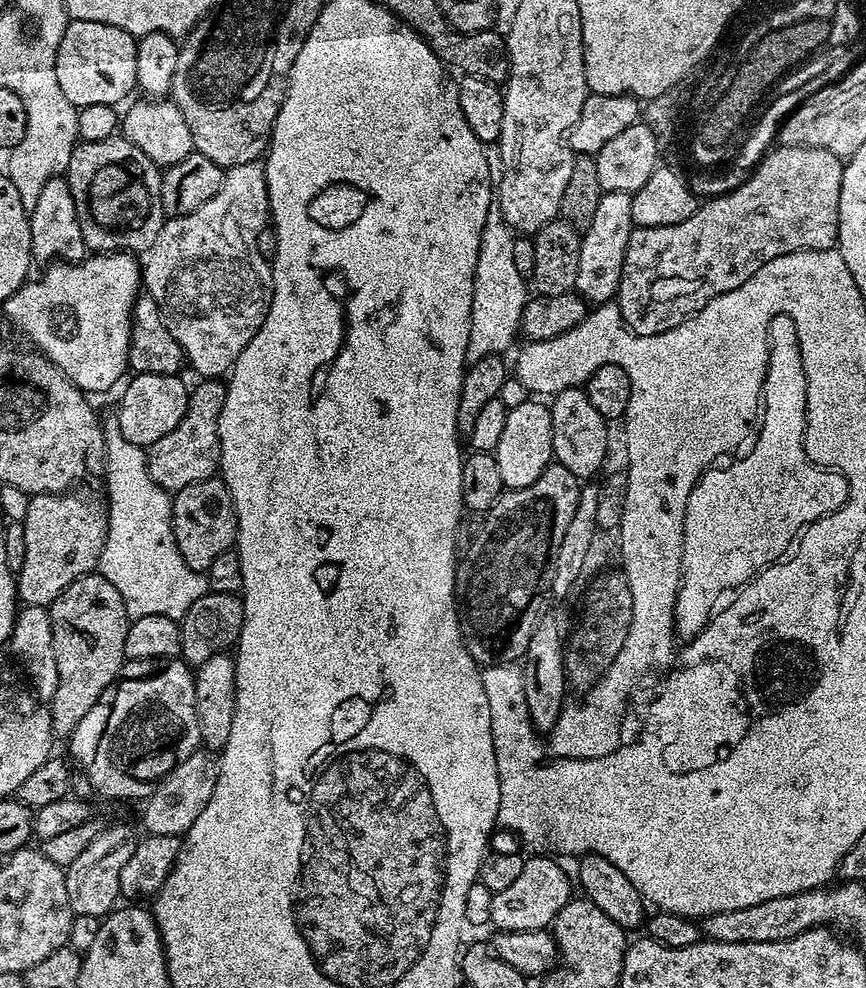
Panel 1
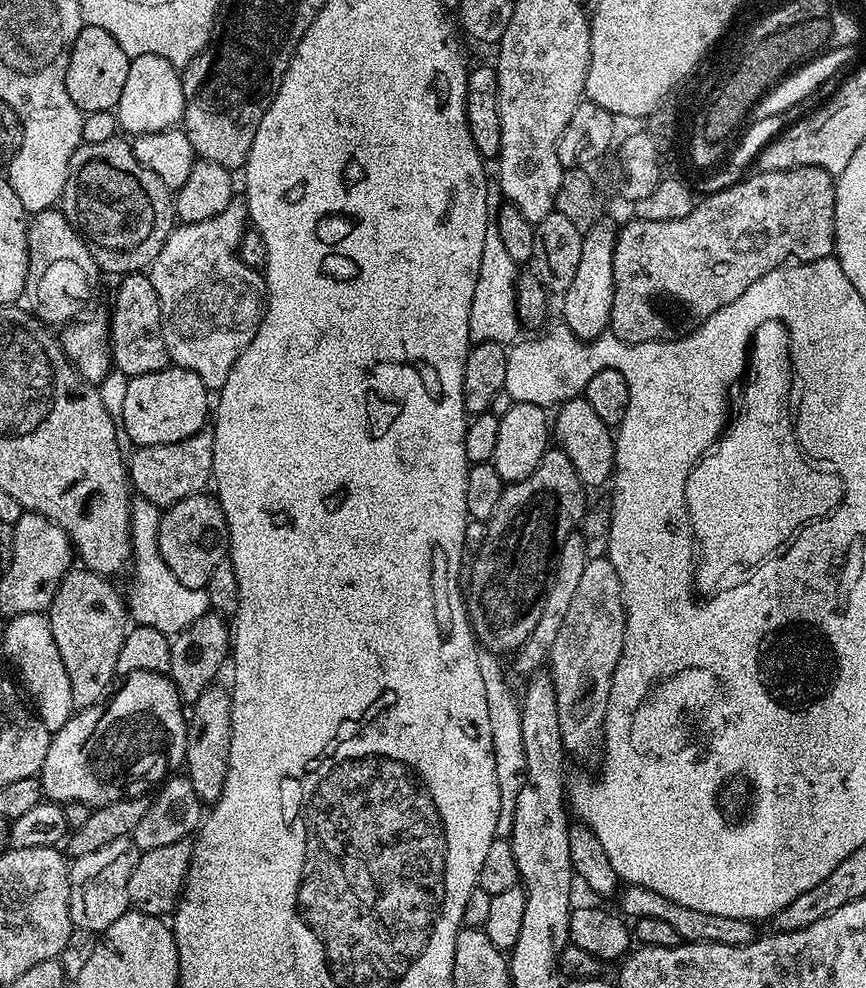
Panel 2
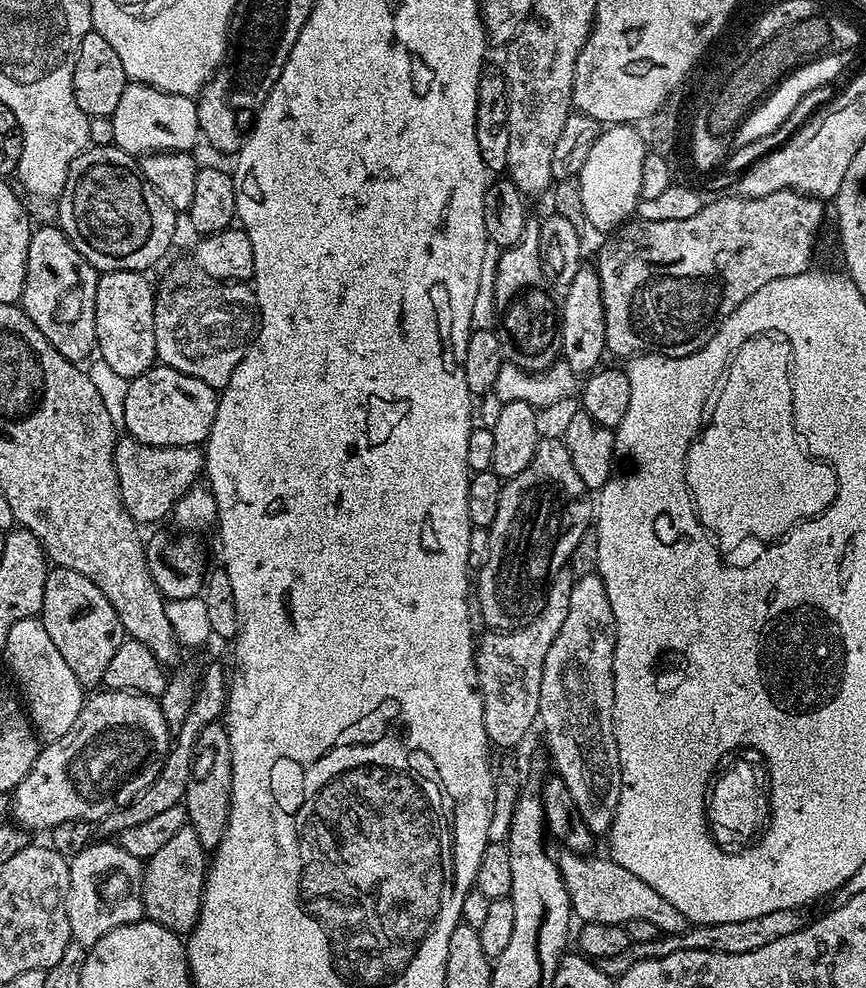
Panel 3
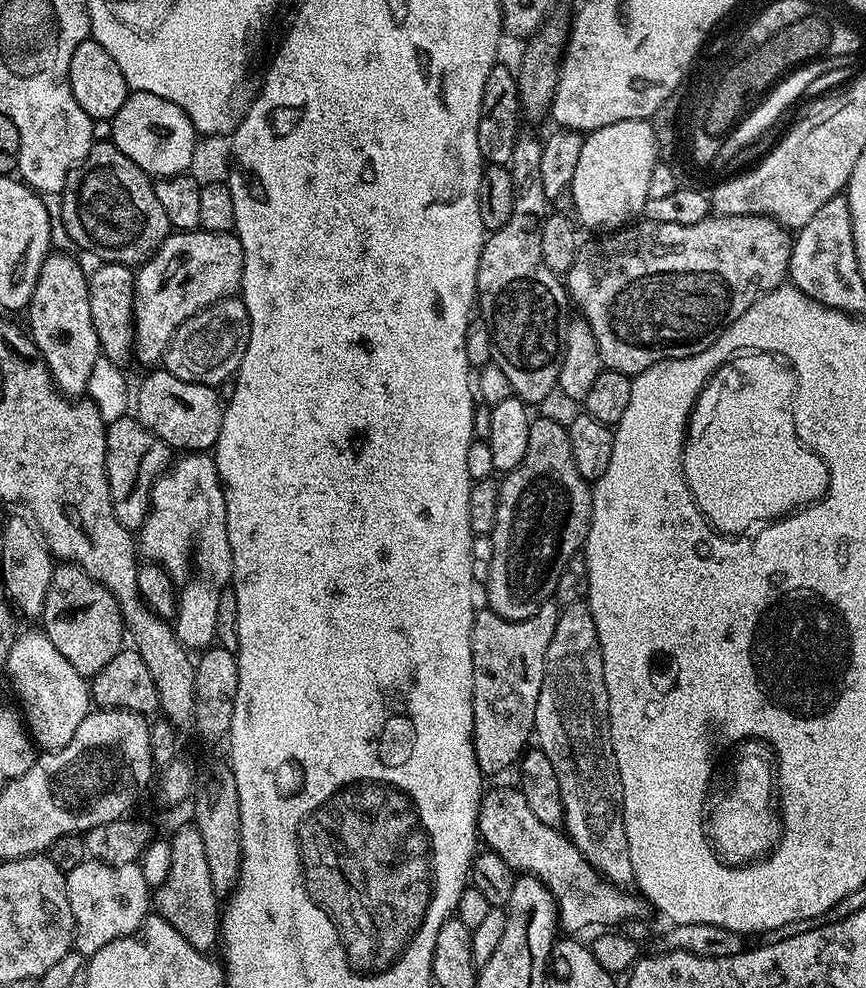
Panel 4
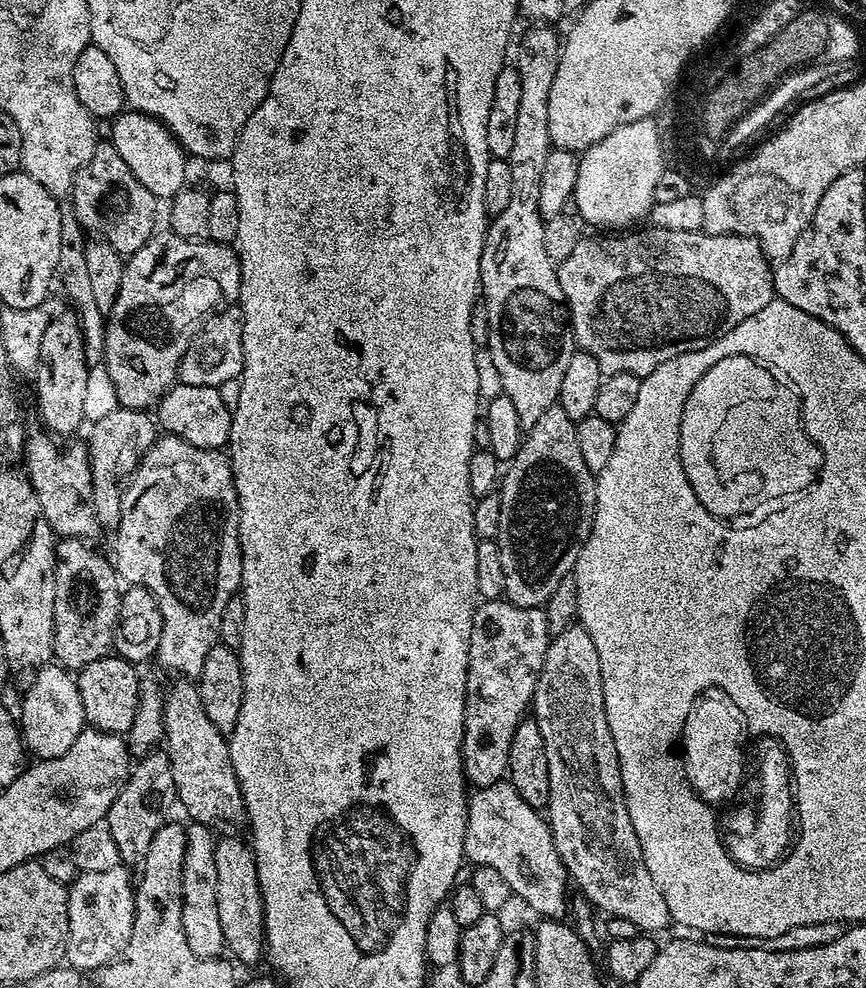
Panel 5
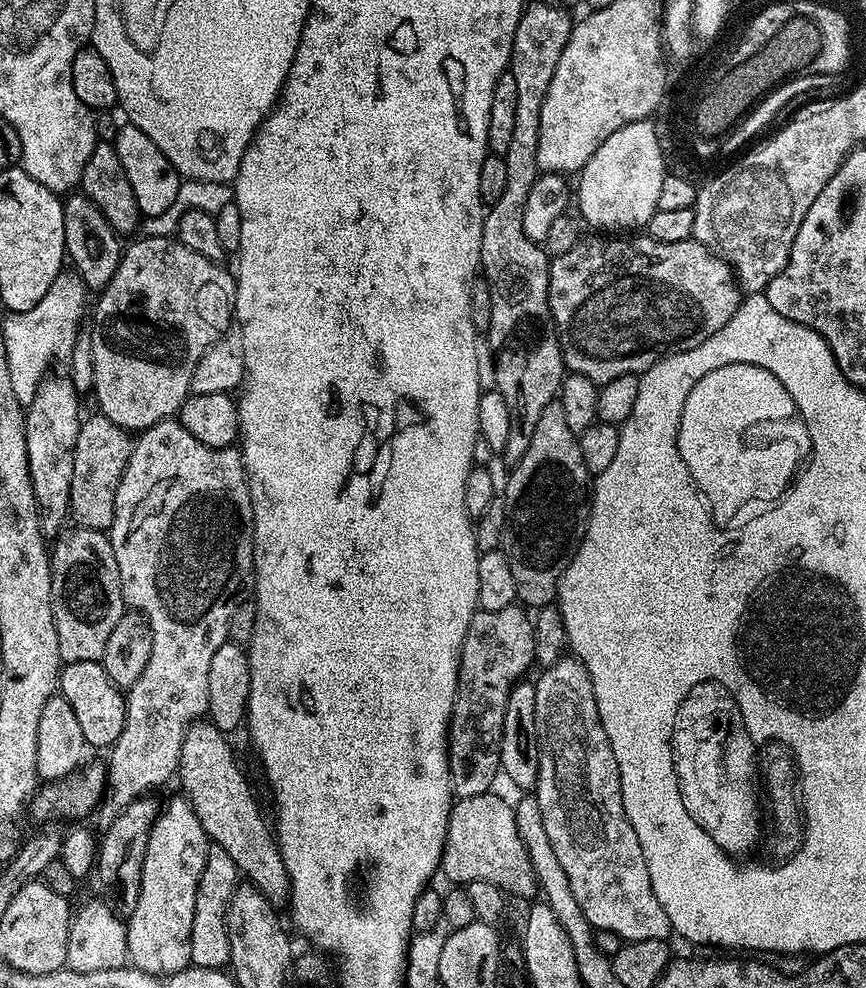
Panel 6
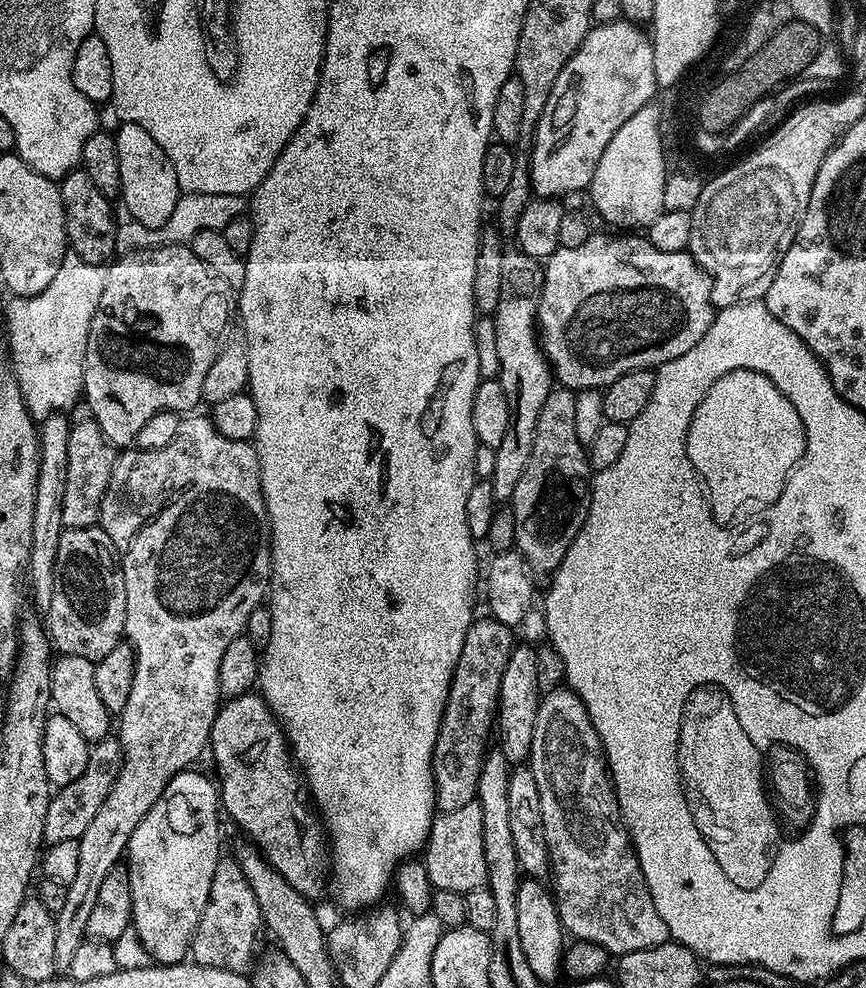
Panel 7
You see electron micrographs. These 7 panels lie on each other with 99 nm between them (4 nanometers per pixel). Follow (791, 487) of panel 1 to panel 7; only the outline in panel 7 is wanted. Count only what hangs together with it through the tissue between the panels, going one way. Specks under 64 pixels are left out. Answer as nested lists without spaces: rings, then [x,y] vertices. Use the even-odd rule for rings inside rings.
[[[739,368],[718,378],[706,398],[698,402],[684,449],[700,477],[713,520],[725,526],[740,526],[763,514],[782,494],[789,474],[804,453],[802,418],[798,418],[798,410],[794,410],[790,398],[786,398],[766,374],[755,372],[753,368]]]

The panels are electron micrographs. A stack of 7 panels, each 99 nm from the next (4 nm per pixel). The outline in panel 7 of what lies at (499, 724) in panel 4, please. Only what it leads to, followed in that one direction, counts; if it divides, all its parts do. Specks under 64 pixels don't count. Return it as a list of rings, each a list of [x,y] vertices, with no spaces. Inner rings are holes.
[[[491,618],[473,619],[472,625],[466,630],[466,638],[462,642],[462,654],[458,654],[458,662],[454,666],[446,706],[440,719],[438,738],[432,751],[432,786],[436,791],[436,806],[440,812],[459,810],[461,806],[475,801],[484,754],[489,747],[488,732],[490,736],[496,719],[496,709],[500,703],[502,670],[506,670],[506,662],[514,647],[512,632],[513,629],[509,625]]]

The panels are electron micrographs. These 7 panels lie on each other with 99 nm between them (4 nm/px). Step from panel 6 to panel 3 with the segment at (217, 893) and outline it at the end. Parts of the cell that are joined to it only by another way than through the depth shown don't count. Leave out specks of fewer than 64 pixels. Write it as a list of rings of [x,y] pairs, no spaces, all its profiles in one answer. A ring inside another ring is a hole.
[[[185,826],[144,864],[144,916],[158,926],[166,926],[171,932],[191,932],[198,922],[205,875],[206,849],[202,842],[198,842],[196,831]]]

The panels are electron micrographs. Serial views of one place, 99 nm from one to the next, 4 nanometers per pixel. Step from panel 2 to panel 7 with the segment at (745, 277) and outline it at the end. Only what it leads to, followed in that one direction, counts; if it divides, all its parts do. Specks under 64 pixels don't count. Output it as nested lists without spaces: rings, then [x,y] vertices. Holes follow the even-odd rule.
[[[594,234],[582,242],[577,248],[557,248],[553,256],[549,256],[543,265],[544,285],[540,287],[540,305],[536,311],[538,321],[538,335],[540,347],[544,349],[544,356],[548,359],[548,366],[552,375],[565,388],[579,390],[581,388],[605,389],[613,384],[622,374],[630,374],[639,368],[657,369],[661,364],[670,362],[670,358],[678,358],[678,354],[686,354],[706,330],[710,330],[714,305],[712,302],[712,280],[696,264],[696,259],[689,256],[687,251],[667,252],[658,250],[649,244],[647,239],[640,234],[616,234],[620,236],[600,236]]]

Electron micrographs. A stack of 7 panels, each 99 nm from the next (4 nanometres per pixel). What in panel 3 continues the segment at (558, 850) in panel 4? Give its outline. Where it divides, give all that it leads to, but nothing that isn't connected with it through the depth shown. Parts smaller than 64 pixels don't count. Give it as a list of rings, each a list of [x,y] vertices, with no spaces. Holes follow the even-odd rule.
[[[561,851],[558,856],[562,882],[566,882],[566,890],[572,903],[572,914],[577,921],[584,924],[618,924],[627,926],[630,922],[645,921],[658,926],[662,934],[673,936],[689,928],[682,910],[675,908],[671,902],[666,902],[658,890],[642,882],[618,866],[611,858],[604,860],[597,854],[581,854],[578,852]]]

